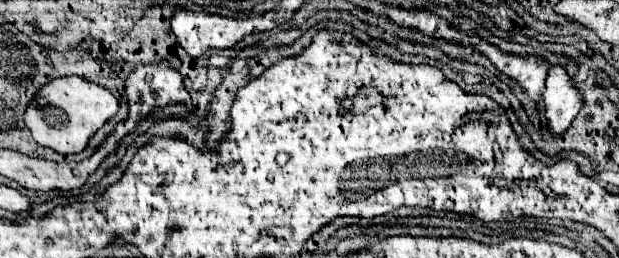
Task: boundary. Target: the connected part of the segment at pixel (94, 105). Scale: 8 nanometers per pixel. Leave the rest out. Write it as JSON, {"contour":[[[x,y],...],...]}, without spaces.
{"contour":[[[60,77],[50,81],[34,99],[34,105],[26,109],[26,127],[30,129],[36,143],[54,149],[62,155],[80,153],[94,133],[110,119],[116,117],[120,101],[106,87],[80,79],[80,77]]]}

